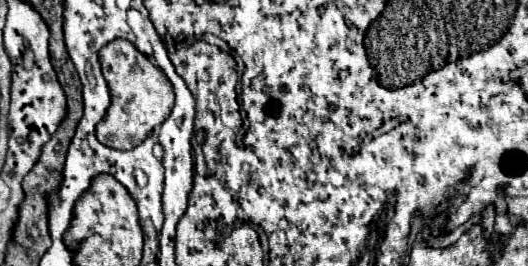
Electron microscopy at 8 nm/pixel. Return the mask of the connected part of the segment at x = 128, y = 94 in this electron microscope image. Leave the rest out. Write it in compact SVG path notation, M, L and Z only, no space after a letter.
M121 38L109 42L101 50L101 72L111 92L111 106L109 106L105 120L97 126L97 140L101 140L101 144L105 144L109 148L113 142L115 150L129 150L129 148L141 144L153 132L153 128L169 116L169 112L173 108L173 88L169 88L165 74L153 66L151 58L143 56L131 42Z

